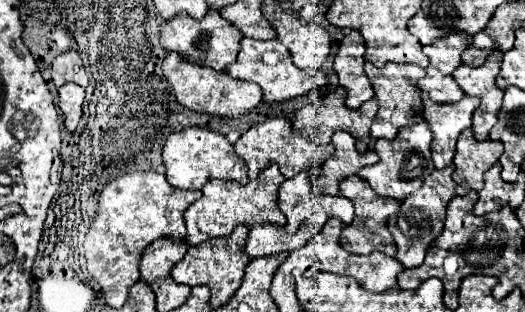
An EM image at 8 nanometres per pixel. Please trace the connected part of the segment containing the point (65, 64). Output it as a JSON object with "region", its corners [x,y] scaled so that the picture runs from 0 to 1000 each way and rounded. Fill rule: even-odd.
{"region":[[[143,160],[120,167],[101,192],[101,237],[97,237],[97,263],[105,276],[120,276],[128,263],[143,263],[150,276],[166,276],[166,237],[162,218],[154,205],[154,186]]]}

